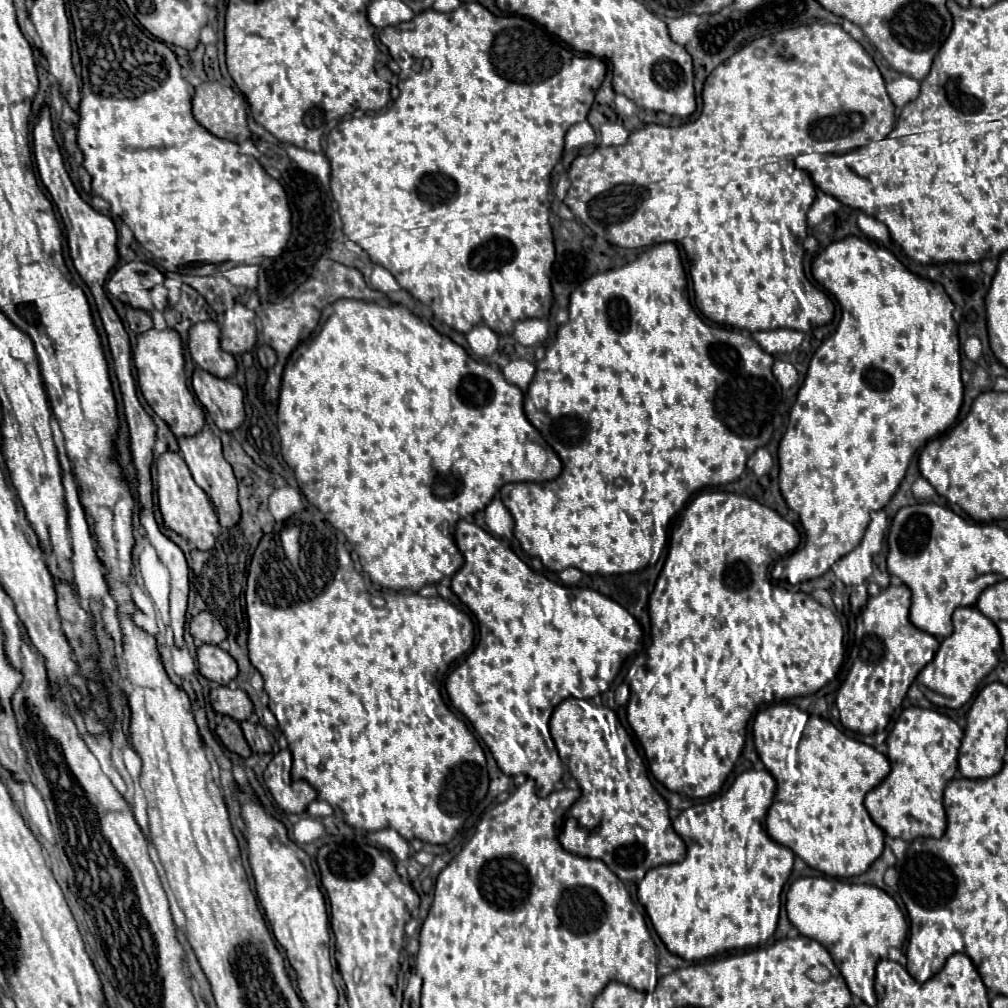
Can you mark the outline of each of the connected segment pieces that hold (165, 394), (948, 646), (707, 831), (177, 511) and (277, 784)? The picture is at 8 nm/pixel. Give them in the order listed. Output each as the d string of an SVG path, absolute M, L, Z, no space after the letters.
M147 330L137 340L137 348L133 354L135 368L137 368L137 382L153 412L165 420L175 434L175 438L195 436L205 428L205 414L203 408L195 402L193 394L187 388L185 380L185 360L183 360L183 346L181 338L175 330Z
M977 606L957 608L953 612L953 628L953 634L941 642L933 662L919 672L917 682L941 696L957 700L957 704L965 704L981 680L997 666L1001 656L1001 636L997 626L985 614L981 614Z
M747 770L737 776L735 784L721 796L683 810L675 820L675 832L687 844L683 862L651 868L639 882L639 902L645 906L655 932L671 954L685 960L703 960L725 950L763 946L776 931L781 890L789 880L795 854L771 840L765 830L765 816L775 796L775 778L767 770Z
M165 452L157 460L157 500L165 528L173 530L181 538L185 538L197 550L211 550L221 534L219 520L213 512L213 506L207 494L193 482L187 464L179 454Z
M288 749L280 751L264 772L265 784L281 810L287 814L303 814L317 798L317 790L305 780L293 782L291 767L291 752Z

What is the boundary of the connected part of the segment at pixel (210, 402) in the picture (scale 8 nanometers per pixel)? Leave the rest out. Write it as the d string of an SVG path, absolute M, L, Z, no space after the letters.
M195 368L193 390L219 430L235 430L243 422L243 390L237 384Z

